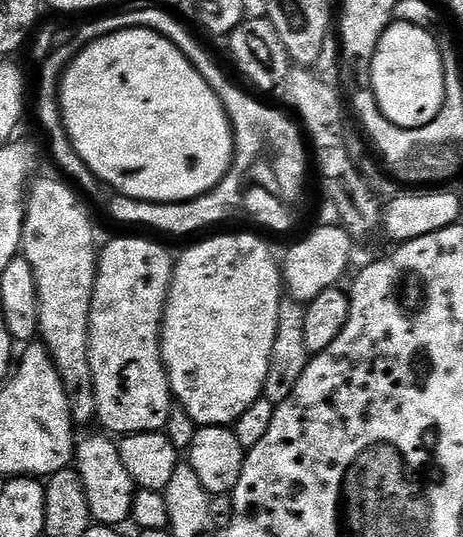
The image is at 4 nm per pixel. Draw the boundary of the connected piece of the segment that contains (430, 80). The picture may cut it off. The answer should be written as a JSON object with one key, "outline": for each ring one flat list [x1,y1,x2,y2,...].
{"outline":[[394,21,383,32,367,73,367,78,373,81,371,91,378,102,383,117,386,117,391,124,398,125,399,128,423,129,439,116,439,112,443,108,445,96,444,60,438,39,433,39,429,34,432,33,426,27,417,26,415,23]]}

